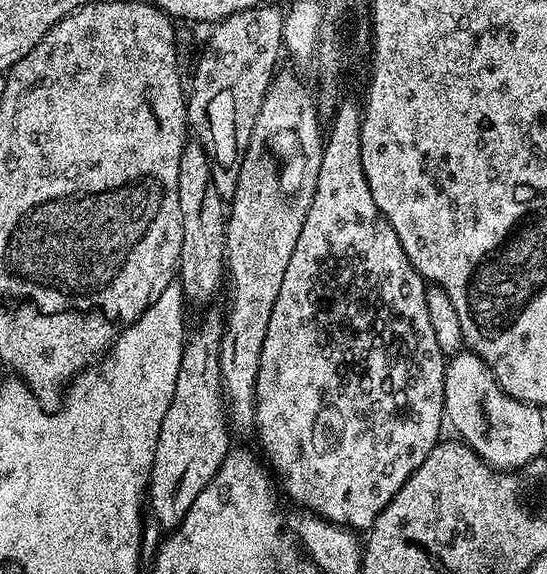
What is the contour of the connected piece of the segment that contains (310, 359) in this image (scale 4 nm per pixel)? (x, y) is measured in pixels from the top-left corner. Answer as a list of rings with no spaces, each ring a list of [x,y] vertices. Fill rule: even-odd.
[[[328,131],[322,161],[318,169],[318,185],[314,193],[314,201],[306,213],[306,225],[302,225],[298,245],[294,245],[294,254],[290,256],[290,266],[286,269],[285,279],[282,280],[282,290],[278,293],[278,301],[274,301],[274,313],[270,313],[270,325],[266,325],[266,341],[262,341],[262,361],[258,367],[258,381],[256,382],[256,426],[254,431],[255,434],[260,434],[260,443],[264,446],[265,453],[268,454],[267,462],[270,467],[270,462],[272,462],[271,470],[275,472],[278,479],[278,474],[280,474],[280,479],[284,482],[289,497],[298,503],[308,505],[307,508],[311,512],[327,519],[329,523],[338,523],[349,529],[372,528],[374,521],[380,516],[382,509],[386,509],[386,505],[390,505],[390,501],[396,496],[398,489],[402,489],[402,485],[406,485],[406,481],[416,472],[418,465],[422,465],[422,461],[426,461],[426,457],[435,449],[436,444],[441,442],[440,426],[444,427],[446,423],[443,393],[445,364],[446,357],[442,353],[442,349],[438,349],[438,340],[434,338],[434,329],[430,325],[430,313],[426,313],[426,281],[414,269],[414,265],[410,265],[410,261],[402,249],[402,241],[398,241],[398,233],[394,233],[394,229],[388,224],[386,217],[380,212],[370,193],[370,185],[366,181],[366,173],[362,169],[360,134],[356,131],[336,131],[334,133]]]

